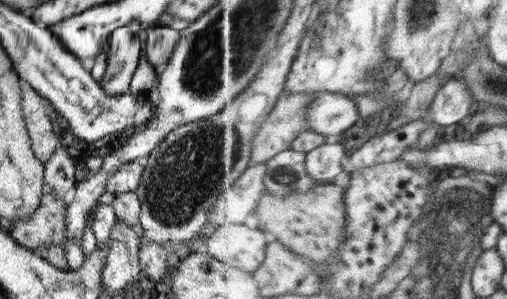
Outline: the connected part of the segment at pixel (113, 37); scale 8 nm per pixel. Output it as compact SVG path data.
M141 23L129 24L113 29L108 37L106 66L98 86L105 95L121 95L128 92L129 80L139 57L139 29Z

